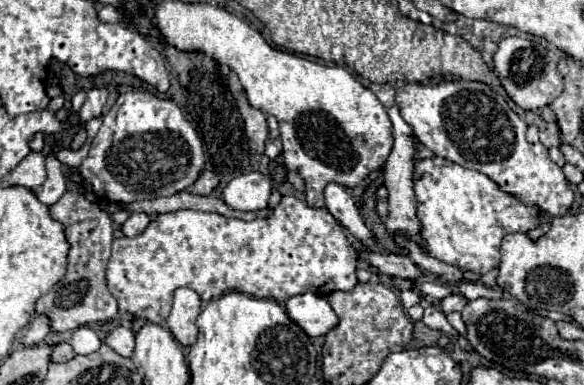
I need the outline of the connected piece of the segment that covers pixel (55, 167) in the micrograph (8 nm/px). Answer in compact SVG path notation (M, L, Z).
M54 155L46 157L46 181L42 185L42 191L36 195L44 205L48 205L48 201L58 201L64 191L66 191L66 179L62 173L62 165Z

